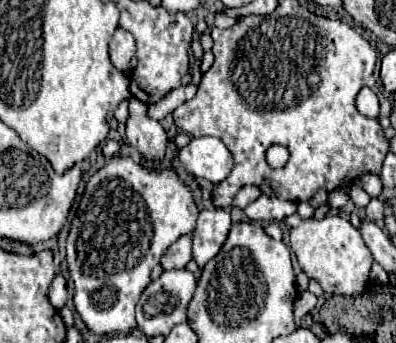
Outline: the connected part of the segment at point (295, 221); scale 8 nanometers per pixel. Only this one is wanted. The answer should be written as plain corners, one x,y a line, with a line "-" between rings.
298,214
284,218
290,228
290,248
298,258
298,264
306,272
308,278
316,280
324,292
342,294
342,296
358,296
366,290
370,266
374,262
368,246
364,244
360,232
342,216
332,214
322,220
310,218
302,220

